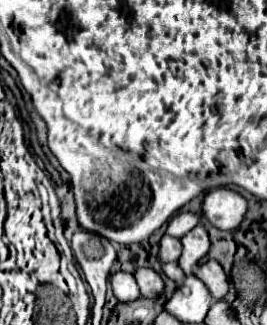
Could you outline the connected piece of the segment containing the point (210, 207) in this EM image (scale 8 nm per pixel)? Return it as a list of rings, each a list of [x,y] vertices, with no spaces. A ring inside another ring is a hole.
[[[212,188],[202,202],[202,214],[220,230],[234,230],[246,214],[246,200],[228,188]]]

